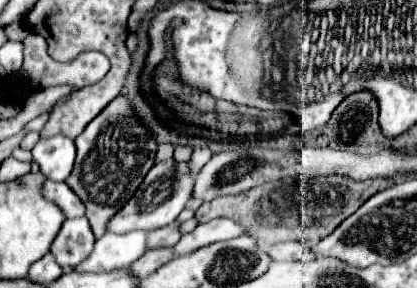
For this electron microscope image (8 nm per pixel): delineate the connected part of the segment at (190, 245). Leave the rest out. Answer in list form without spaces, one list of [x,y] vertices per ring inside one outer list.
[[[214,218],[210,222],[198,224],[196,230],[184,234],[180,238],[180,242],[174,246],[174,254],[188,254],[204,244],[212,244],[212,242],[220,242],[220,240],[232,240],[240,234],[244,234],[246,230],[232,218]]]

